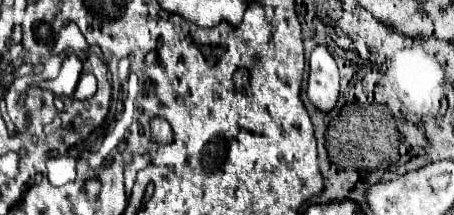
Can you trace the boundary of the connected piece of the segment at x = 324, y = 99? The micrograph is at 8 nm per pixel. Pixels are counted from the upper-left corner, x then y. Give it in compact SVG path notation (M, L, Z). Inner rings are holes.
M315 46L309 58L307 98L323 114L331 112L339 102L339 70L325 46Z

